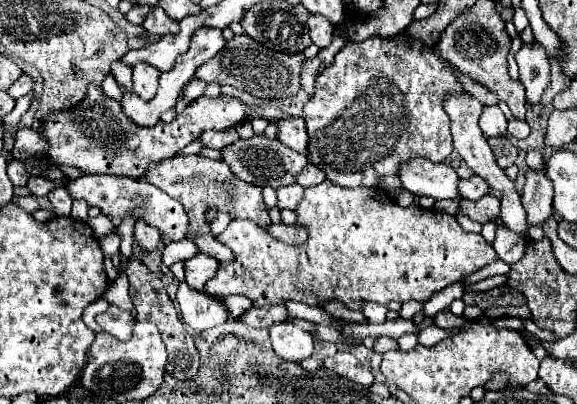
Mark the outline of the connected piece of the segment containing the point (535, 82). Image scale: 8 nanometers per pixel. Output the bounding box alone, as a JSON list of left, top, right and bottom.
[516,43,550,105]

